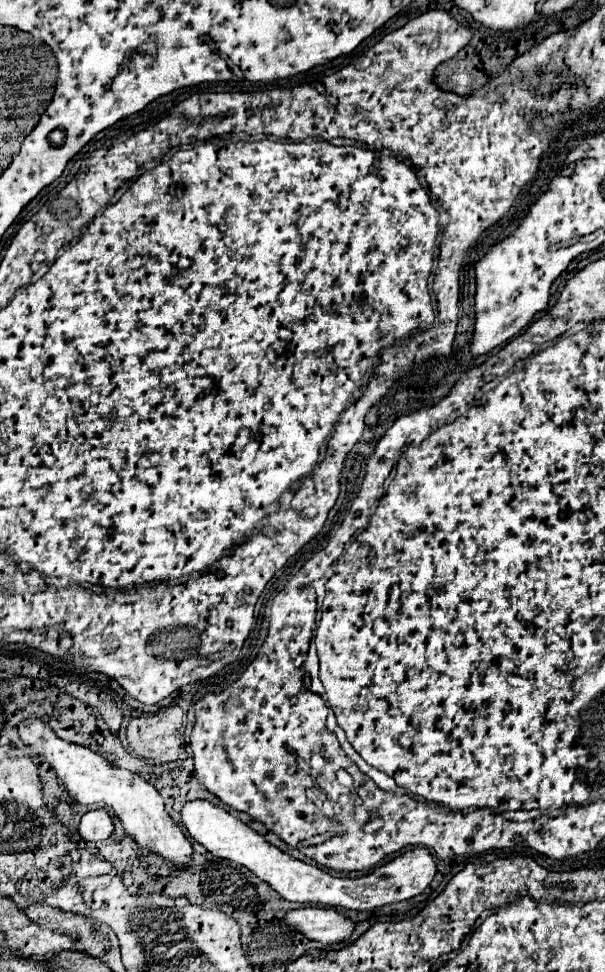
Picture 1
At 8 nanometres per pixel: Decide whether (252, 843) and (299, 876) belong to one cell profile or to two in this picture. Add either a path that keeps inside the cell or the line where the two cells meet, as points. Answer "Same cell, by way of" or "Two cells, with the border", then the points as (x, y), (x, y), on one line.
Same cell, by way of (273, 864)

